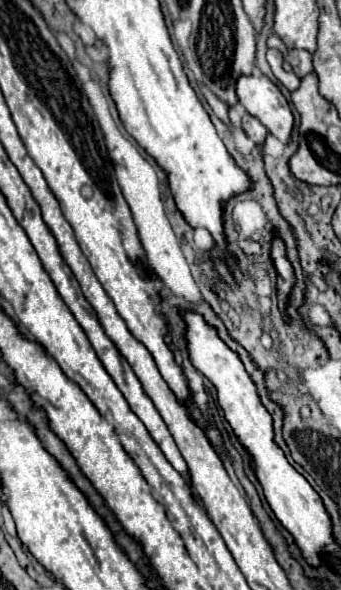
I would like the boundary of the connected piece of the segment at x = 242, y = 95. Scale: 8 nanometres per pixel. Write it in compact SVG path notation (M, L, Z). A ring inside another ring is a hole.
M253 73L249 77L243 75L237 81L237 97L239 103L253 117L257 117L271 135L275 135L285 145L291 141L295 119L289 101L273 81L261 73Z

